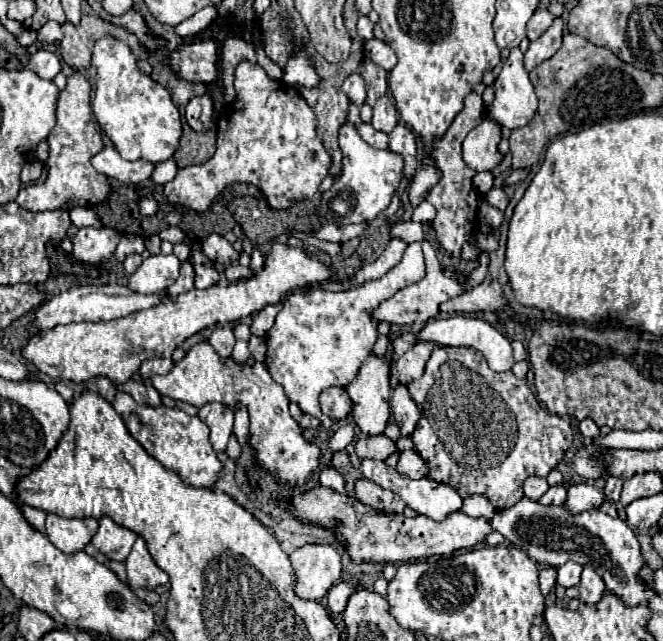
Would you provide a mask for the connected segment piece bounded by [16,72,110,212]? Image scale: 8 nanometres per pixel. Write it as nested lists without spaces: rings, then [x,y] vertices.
[[[74,72],[68,78],[68,86],[60,92],[56,114],[58,114],[58,124],[48,136],[48,144],[50,144],[50,156],[46,160],[48,178],[44,184],[26,186],[22,190],[22,200],[20,196],[16,198],[16,202],[30,212],[44,212],[44,210],[58,210],[58,208],[64,210],[74,206],[90,208],[106,200],[110,192],[108,178],[96,172],[90,164],[90,158],[96,152],[100,152],[104,144],[102,144],[100,132],[96,130],[96,120],[90,108],[90,84],[80,72]]]

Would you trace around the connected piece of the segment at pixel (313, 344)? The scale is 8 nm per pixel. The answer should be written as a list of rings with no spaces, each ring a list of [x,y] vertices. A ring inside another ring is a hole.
[[[412,242],[408,244],[400,264],[388,270],[380,280],[372,280],[344,292],[294,290],[286,298],[282,312],[276,316],[272,330],[266,334],[268,352],[264,360],[268,372],[278,384],[282,384],[290,402],[296,402],[302,412],[320,418],[322,426],[330,428],[332,418],[320,412],[318,394],[330,386],[348,386],[354,380],[360,364],[370,354],[370,348],[378,338],[378,322],[372,320],[366,310],[376,308],[400,288],[420,282],[424,274],[422,246],[420,242]]]

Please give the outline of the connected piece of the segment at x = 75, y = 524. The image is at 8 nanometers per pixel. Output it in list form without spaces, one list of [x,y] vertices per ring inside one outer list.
[[[58,514],[46,516],[46,536],[56,548],[66,554],[82,552],[94,534],[98,532],[98,520],[94,518],[62,518]]]

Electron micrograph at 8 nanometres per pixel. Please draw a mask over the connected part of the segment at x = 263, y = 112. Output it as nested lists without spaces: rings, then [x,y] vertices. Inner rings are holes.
[[[242,60],[234,70],[234,88],[236,88],[236,100],[232,102],[232,110],[226,110],[224,118],[218,122],[218,144],[214,156],[198,166],[186,166],[180,168],[176,178],[164,184],[164,194],[170,202],[188,206],[196,212],[204,212],[212,200],[232,182],[248,182],[258,186],[272,208],[290,208],[292,202],[312,198],[320,182],[328,176],[328,168],[332,162],[332,156],[322,146],[322,140],[316,134],[316,118],[312,108],[306,104],[306,100],[300,96],[300,92],[292,86],[286,86],[280,80],[272,80],[266,76],[264,68],[256,62]]]

